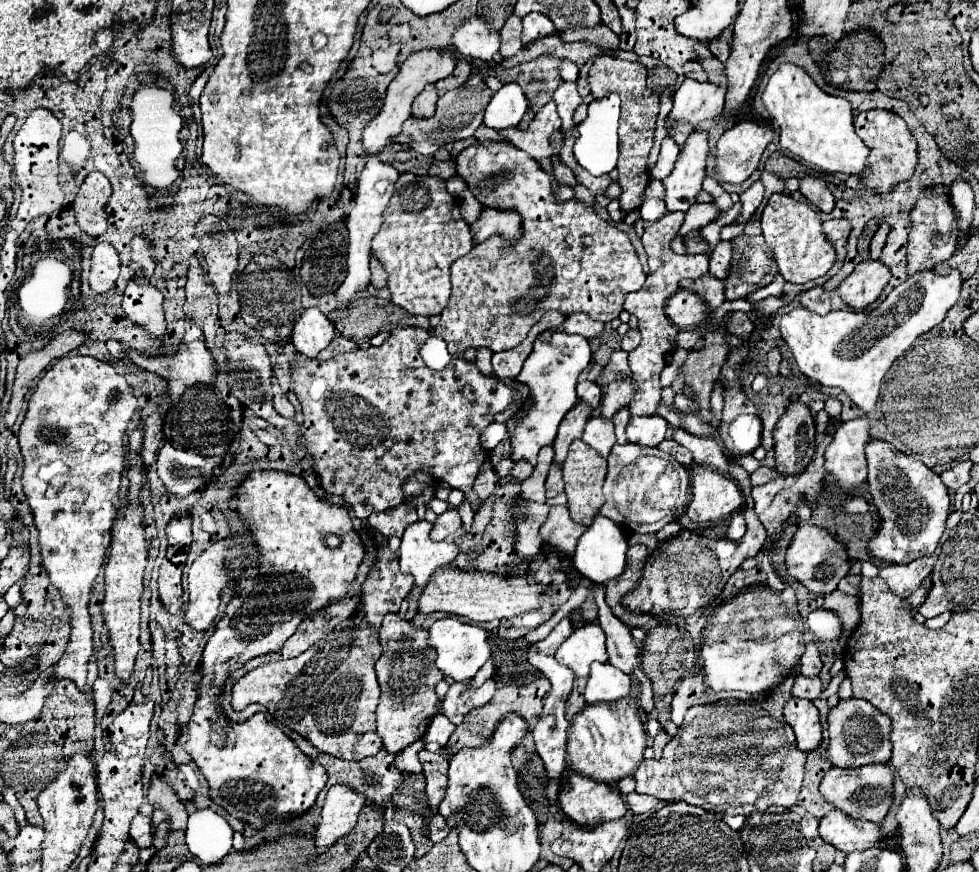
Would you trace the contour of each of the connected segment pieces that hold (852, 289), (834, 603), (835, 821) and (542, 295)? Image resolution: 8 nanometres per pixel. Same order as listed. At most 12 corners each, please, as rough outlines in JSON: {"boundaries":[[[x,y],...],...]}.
{"boundaries":[[[867,259],[839,285],[853,309],[877,301],[889,283],[885,263]],[[841,591],[825,595],[823,609],[835,611],[847,633],[859,625],[859,599]],[[831,809],[819,833],[843,853],[871,849],[885,835],[877,823]],[[511,143],[455,159],[521,215],[451,265],[435,335],[509,351],[551,309],[613,321],[645,273],[627,233]]]}

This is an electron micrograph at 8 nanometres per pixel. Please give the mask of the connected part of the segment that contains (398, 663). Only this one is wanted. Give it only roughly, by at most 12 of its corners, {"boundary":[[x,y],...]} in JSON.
{"boundary":[[389,613],[375,663],[377,731],[395,755],[421,739],[443,679],[427,629]]}

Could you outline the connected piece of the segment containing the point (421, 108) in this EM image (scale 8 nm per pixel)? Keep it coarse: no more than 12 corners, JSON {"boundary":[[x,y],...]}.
{"boundary":[[435,85],[413,101],[413,115],[431,117],[437,103]]}

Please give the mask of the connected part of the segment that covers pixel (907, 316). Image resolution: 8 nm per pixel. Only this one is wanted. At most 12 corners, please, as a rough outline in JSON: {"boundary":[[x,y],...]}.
{"boundary":[[923,271],[873,311],[799,305],[779,329],[803,375],[869,413],[893,361],[959,301]]}

